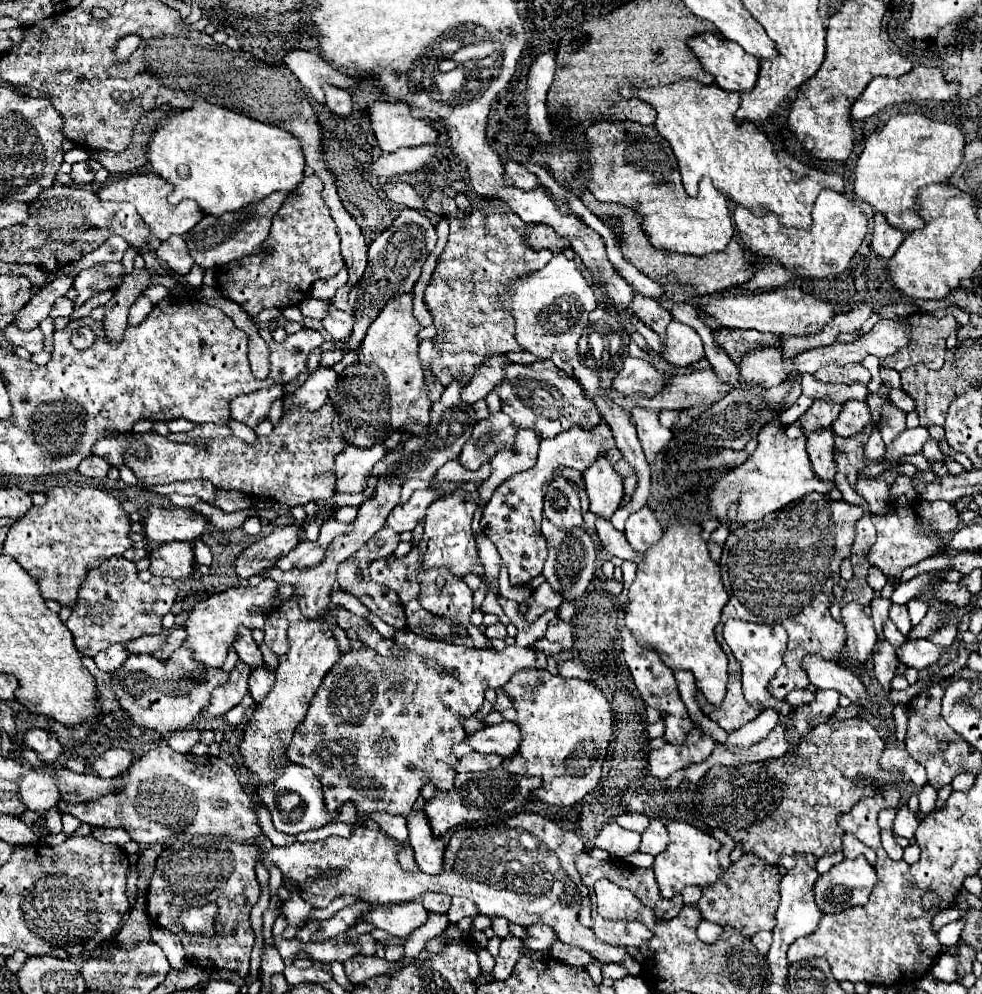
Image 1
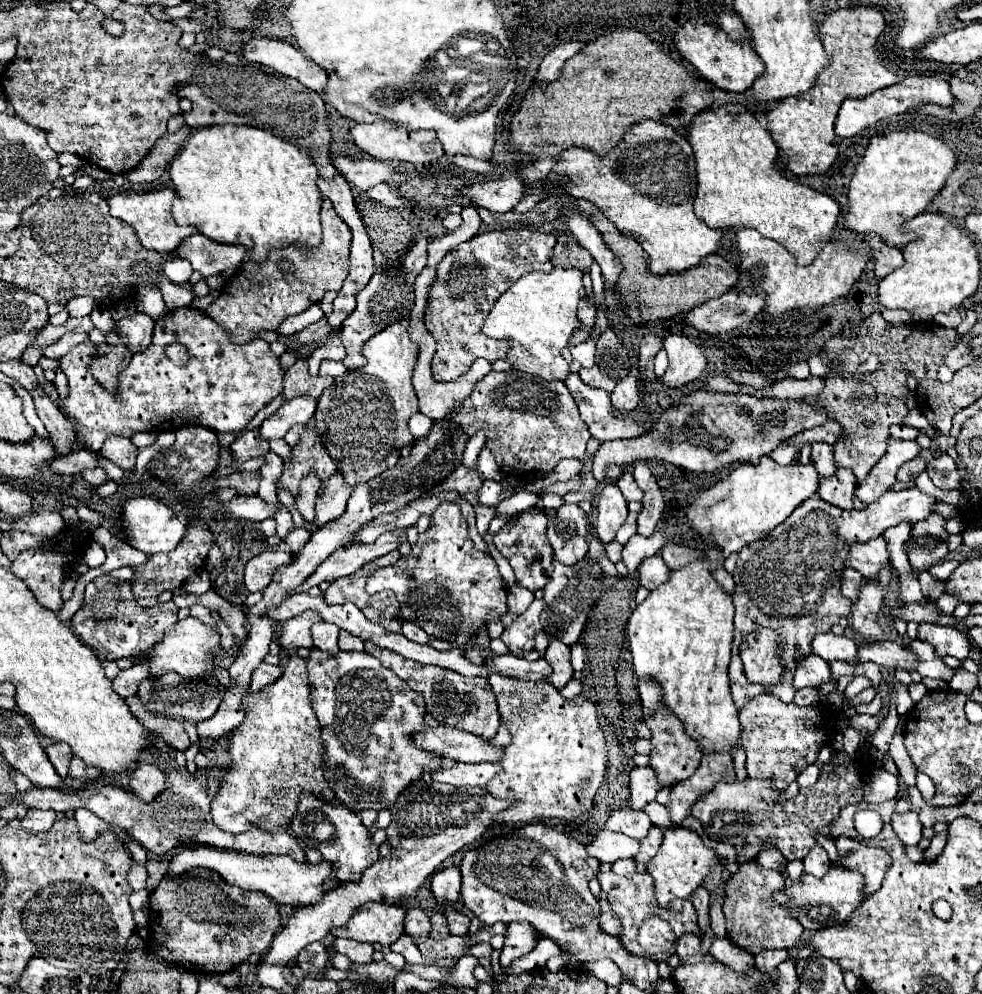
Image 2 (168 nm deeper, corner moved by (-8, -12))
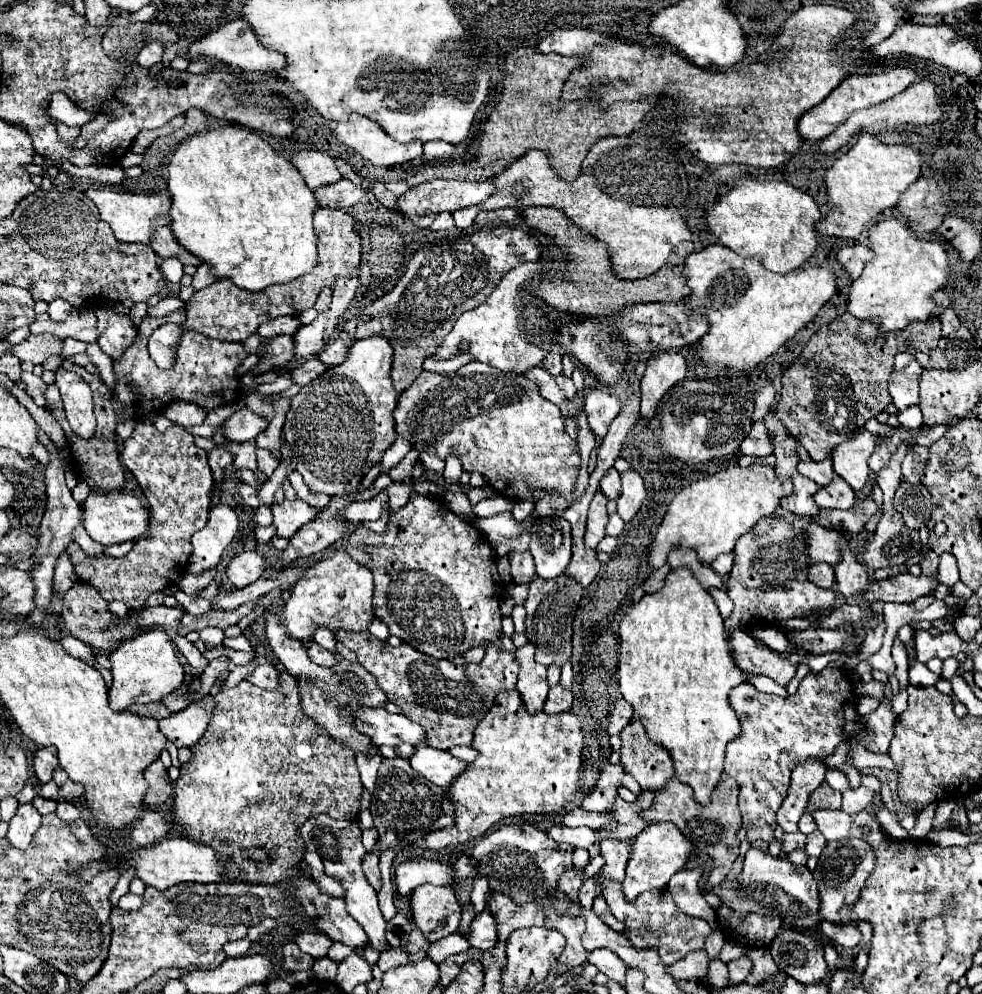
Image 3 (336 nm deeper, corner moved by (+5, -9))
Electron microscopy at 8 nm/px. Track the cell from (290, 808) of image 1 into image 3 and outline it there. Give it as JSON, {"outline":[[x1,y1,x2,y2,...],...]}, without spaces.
{"outline":[[327,813,317,815,315,819,307,819,307,823,303,823,299,827,299,833,305,841,305,849,307,851,315,851,325,865,325,875,335,877,343,889,345,889,345,901,347,901,347,911,349,915,353,915,355,921,359,921,369,937,369,945,375,947,377,951,385,951,387,947,387,939,385,939,385,919,379,911,379,903,377,903,377,893,375,889,367,883,365,875,363,875,363,857,367,855,367,849,361,843,361,829,357,825,357,821,337,821,331,819]]}

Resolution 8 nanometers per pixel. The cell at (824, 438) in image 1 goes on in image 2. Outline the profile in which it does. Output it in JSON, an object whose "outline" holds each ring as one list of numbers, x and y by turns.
{"outline":[[838,468,834,476,822,478,818,494,824,502,830,502,838,508,852,510,852,498,856,490,856,476,850,472,850,468]]}

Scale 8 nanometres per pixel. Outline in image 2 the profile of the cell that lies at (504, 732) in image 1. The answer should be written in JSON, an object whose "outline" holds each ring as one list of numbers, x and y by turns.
{"outline":[[426,726,420,732,414,732,414,744,456,762,496,762,504,754,502,746,490,746,488,740,450,726]]}

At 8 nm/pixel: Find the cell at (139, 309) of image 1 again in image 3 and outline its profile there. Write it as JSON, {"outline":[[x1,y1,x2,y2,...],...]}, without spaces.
{"outline":[[105,307,97,313,97,329,97,343,113,359,121,357,121,353,125,353,125,349,129,349,137,337,137,327,133,319,125,313,117,313,111,307]]}

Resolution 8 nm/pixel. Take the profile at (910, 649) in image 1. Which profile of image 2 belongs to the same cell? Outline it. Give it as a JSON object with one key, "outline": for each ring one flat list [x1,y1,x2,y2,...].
{"outline":[[882,640,878,644,860,644,858,646,858,662,874,662,880,666,886,666,890,670,904,668,904,670,914,670,916,656,908,650,904,650,896,642]]}

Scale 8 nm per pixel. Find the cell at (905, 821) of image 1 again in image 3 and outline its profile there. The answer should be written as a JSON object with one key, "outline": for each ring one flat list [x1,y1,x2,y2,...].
{"outline":[[881,807,879,811,877,811,877,821,879,821,879,825,881,825,881,829,889,835,889,837,893,837,893,839,899,839,899,841,903,841,903,839,907,839,909,835,907,835,907,831,901,827,901,823,899,823,899,819,897,819,897,815,895,813,891,813,887,807]]}

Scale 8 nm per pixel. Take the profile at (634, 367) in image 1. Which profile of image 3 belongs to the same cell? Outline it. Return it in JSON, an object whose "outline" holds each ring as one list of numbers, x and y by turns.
{"outline":[[593,389,587,393,585,397,585,413,587,413,587,421,589,427,603,439,609,423,617,417,621,409,621,401,617,395,611,395,603,389]]}

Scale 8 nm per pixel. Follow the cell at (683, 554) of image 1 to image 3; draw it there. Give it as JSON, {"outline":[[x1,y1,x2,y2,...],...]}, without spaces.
{"outline":[[689,567,673,569,659,591,647,593,641,601,633,603,629,613,619,621,619,691,627,703,633,707,633,717,643,719,649,737,671,753,675,763,675,777,681,783,693,787,693,797,705,805,711,791,719,783,725,759,727,743,741,733,739,719,731,709,727,697,729,691,745,677,741,677,739,667,729,657,725,643,723,617,713,601,713,597,701,587,693,577]]}

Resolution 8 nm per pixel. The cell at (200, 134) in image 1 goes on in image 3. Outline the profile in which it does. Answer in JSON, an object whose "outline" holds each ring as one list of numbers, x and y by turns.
{"outline":[[225,125,205,129,187,137,171,155,167,165,167,185,171,191,171,229,191,253,213,265,213,273,229,277,237,287,261,291,275,283,289,283,305,275,317,263,317,239,313,233,313,209,317,199,305,185,301,173,289,159,279,155,267,141,247,127]]}

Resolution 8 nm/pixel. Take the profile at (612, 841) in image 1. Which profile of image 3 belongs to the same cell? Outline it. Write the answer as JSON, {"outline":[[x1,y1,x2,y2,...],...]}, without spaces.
{"outline":[[555,825,547,831,557,843,569,843,573,847,583,847,589,849,591,845,599,845,601,837,597,831,589,827,565,827,565,825]]}

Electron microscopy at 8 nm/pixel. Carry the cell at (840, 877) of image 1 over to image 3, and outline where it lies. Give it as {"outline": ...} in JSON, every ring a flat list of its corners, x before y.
{"outline":[[751,847,745,853,745,865,737,879,725,879,721,885,707,887,721,897,721,901,739,913,759,913,767,917,781,917,783,923,797,929,811,929,821,923,819,919,819,889,817,881,805,865,795,865,781,857,771,857,769,851]]}

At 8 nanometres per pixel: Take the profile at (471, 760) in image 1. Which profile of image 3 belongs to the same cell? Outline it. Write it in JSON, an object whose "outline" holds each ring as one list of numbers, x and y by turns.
{"outline":[[433,747,415,749,415,755,409,759,409,763,419,775,445,789,449,789,455,783,455,779,467,769,465,761,453,757,449,751]]}

